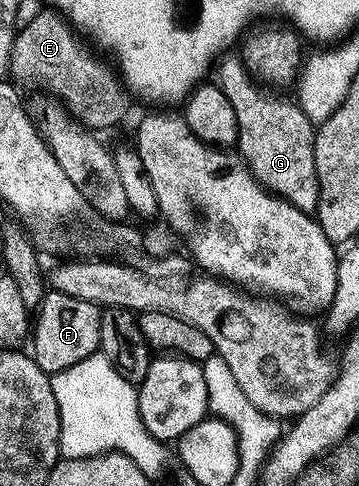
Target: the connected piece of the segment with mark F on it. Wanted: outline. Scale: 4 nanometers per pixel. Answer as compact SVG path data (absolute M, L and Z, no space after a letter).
M48 290L39 310L33 315L33 330L29 336L29 354L46 375L56 375L77 361L99 351L101 341L101 308L97 303L81 301L81 297L69 297L69 293Z

